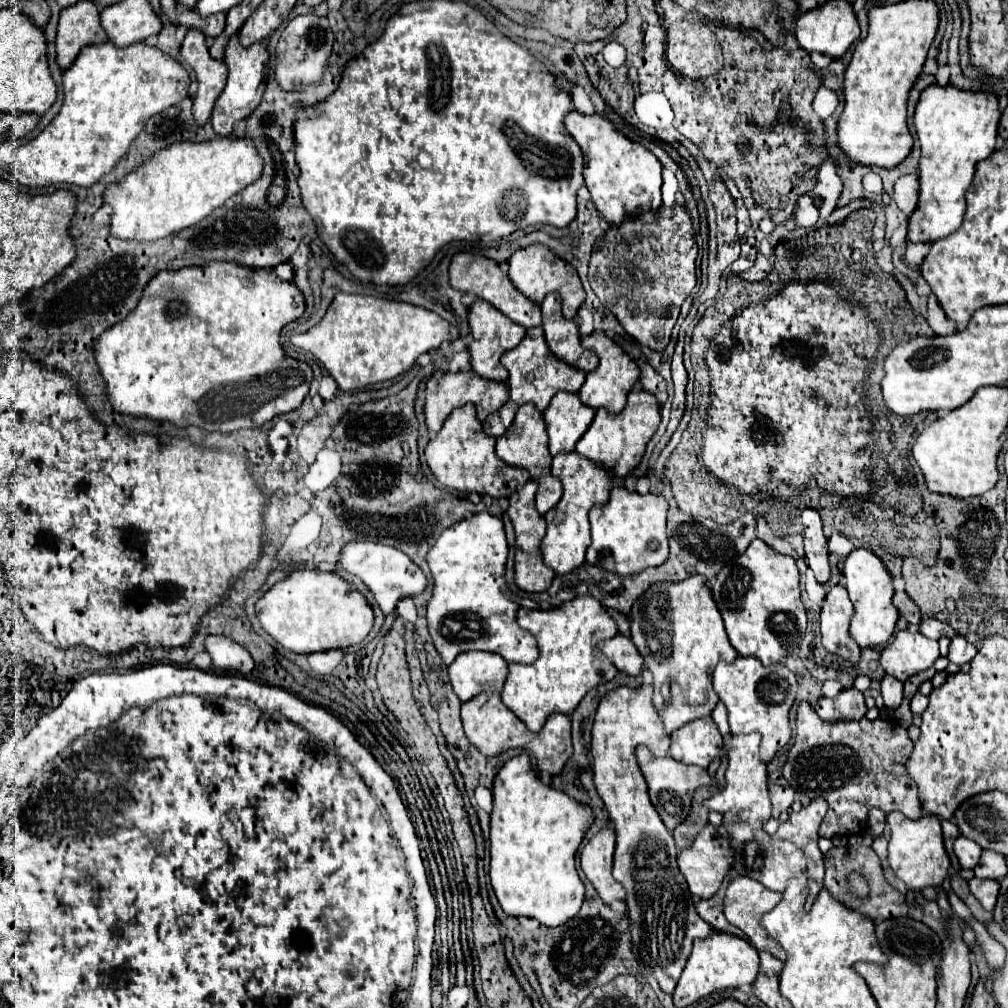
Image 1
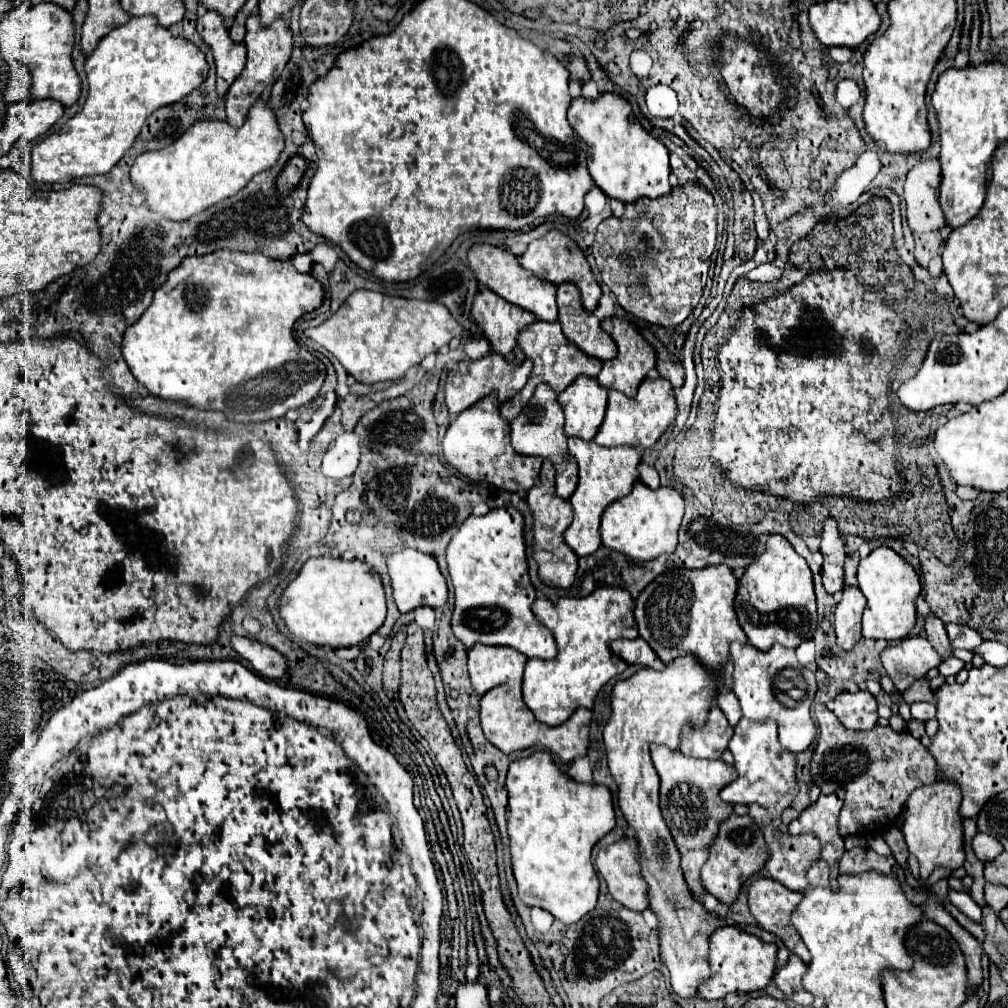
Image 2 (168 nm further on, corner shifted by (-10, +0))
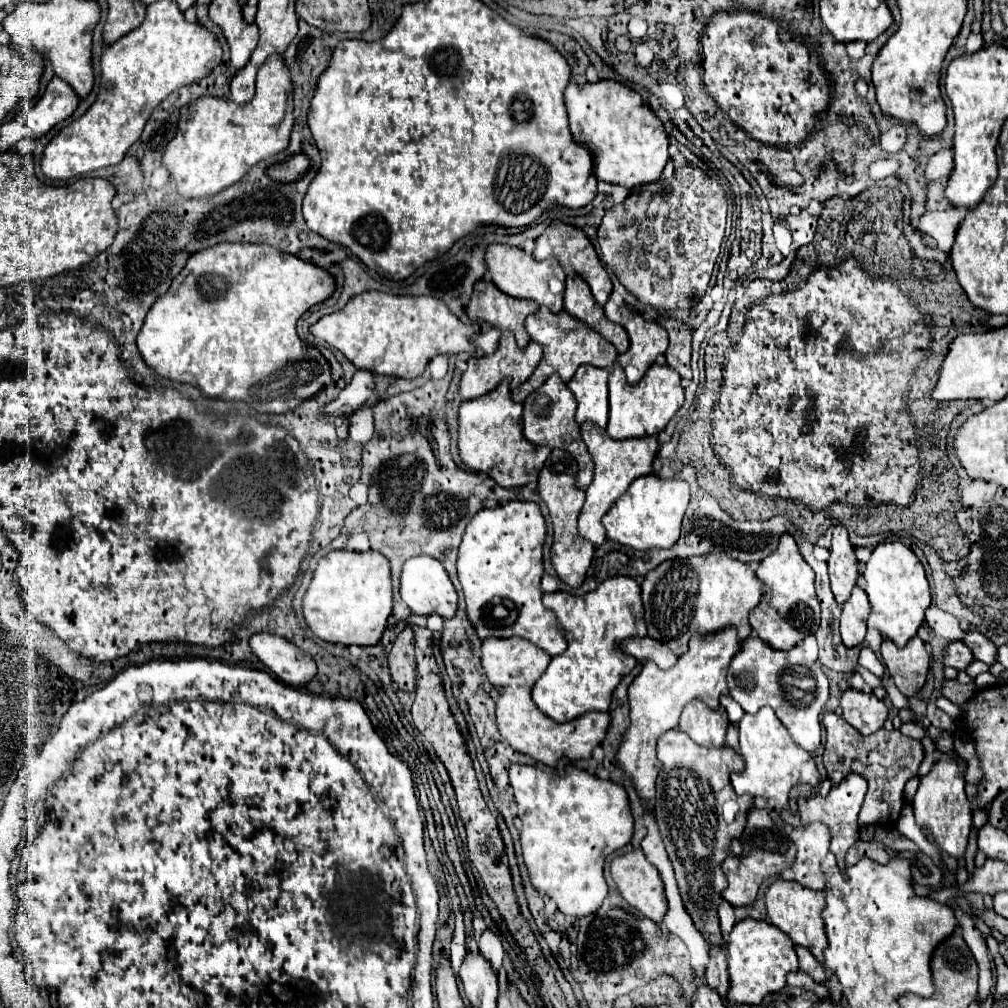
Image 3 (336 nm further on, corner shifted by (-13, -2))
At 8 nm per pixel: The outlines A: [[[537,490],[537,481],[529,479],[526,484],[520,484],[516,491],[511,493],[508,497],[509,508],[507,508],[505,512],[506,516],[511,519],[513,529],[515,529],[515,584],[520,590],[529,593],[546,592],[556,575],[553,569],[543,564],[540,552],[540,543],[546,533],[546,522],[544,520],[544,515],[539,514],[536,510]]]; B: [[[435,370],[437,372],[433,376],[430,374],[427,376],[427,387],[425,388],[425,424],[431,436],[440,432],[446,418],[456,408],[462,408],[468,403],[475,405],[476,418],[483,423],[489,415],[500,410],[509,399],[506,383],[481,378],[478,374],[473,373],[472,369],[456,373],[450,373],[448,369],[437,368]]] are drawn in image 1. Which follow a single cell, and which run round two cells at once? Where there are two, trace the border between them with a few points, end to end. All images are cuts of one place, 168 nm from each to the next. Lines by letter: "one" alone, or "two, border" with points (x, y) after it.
A: one
B: one

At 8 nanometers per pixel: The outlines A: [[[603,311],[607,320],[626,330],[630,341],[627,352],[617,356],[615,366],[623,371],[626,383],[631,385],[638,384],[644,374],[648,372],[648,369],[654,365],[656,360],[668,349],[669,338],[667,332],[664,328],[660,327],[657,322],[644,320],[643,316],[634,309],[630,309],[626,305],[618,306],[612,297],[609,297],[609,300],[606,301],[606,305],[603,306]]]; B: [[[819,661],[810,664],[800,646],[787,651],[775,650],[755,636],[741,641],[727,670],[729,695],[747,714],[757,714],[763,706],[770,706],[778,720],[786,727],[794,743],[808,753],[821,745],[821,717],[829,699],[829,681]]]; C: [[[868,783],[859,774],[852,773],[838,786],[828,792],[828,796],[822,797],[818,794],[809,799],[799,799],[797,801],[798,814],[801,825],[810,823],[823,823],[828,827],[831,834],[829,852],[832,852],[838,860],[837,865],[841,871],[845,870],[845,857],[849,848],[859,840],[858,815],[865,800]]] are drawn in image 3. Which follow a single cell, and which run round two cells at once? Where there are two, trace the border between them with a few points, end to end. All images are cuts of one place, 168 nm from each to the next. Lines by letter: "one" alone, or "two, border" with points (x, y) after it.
A: one
B: one
C: one

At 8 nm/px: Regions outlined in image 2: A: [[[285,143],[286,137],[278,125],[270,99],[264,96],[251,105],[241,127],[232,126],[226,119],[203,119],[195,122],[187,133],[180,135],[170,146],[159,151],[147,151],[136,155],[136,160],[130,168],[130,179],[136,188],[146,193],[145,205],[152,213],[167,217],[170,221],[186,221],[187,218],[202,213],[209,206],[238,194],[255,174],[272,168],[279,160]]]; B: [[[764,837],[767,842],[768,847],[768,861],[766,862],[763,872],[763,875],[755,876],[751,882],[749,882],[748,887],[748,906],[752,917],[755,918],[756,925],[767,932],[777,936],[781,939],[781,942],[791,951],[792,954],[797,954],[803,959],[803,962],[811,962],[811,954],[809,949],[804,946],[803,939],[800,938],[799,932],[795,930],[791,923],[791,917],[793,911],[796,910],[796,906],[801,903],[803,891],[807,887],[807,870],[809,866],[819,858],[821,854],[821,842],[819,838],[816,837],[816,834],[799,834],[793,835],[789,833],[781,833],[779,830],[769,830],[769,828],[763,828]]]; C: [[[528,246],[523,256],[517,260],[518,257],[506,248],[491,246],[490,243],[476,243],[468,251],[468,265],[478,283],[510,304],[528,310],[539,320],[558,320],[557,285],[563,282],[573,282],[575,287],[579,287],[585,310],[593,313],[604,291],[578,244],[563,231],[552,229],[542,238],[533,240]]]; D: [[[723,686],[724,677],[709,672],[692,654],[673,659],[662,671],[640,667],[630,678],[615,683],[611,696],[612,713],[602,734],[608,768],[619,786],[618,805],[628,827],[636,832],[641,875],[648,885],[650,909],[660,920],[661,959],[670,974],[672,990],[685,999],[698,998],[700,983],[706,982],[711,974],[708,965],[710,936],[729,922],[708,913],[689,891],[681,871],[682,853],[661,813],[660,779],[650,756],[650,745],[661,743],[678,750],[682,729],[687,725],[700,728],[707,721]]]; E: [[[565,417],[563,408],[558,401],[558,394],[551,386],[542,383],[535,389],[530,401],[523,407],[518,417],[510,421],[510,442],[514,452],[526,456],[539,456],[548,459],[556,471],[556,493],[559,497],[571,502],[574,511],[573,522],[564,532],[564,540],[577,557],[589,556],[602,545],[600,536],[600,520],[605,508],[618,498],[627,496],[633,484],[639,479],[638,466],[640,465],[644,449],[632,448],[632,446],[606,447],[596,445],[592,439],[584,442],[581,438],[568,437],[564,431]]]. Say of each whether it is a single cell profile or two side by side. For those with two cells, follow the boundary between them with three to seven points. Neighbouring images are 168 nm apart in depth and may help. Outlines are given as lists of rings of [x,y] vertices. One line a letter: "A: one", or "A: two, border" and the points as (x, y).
A: one
B: two, border (762, 875), (776, 879), (784, 886), (801, 893)
C: two, border (519, 260), (518, 262), (522, 267), (529, 269), (538, 277), (552, 281), (556, 285)
D: one
E: two, border (568, 437), (568, 451), (575, 458), (577, 465), (576, 488), (568, 498)

